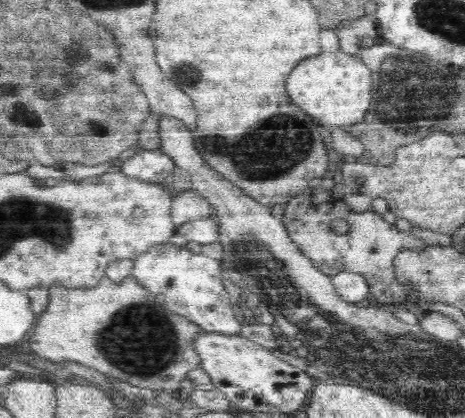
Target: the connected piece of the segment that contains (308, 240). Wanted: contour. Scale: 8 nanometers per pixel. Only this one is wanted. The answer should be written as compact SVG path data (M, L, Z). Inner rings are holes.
M306 187L300 195L296 195L286 203L282 219L298 250L314 262L318 271L330 277L340 271L362 274L369 287L369 296L374 295L382 307L385 304L407 304L411 289L396 279L393 261L399 251L424 249L427 246L424 240L398 230L396 225L388 224L382 216L372 210L363 213L351 212L343 200L331 199L313 206L310 203L312 190L313 188ZM337 218L349 225L345 235L336 234L330 226L330 222Z

